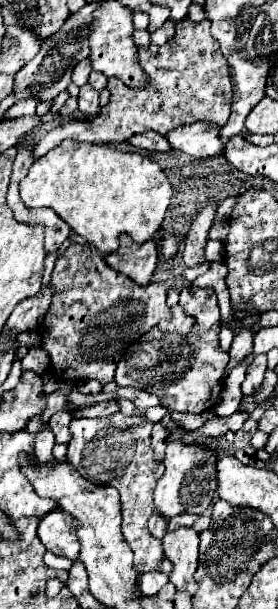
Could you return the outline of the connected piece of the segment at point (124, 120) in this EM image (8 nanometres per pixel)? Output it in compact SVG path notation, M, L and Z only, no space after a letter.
M190 19L178 21L176 23L176 37L168 41L166 45L150 45L150 47L138 47L140 53L140 67L148 73L150 85L142 89L130 89L126 87L120 79L108 79L108 91L110 91L110 101L102 111L88 123L64 123L54 129L50 129L32 149L32 159L38 159L46 155L50 149L60 145L64 139L76 139L82 143L122 143L128 141L132 135L144 133L144 131L156 131L160 135L166 135L166 131L182 125L190 125L194 121L210 121L224 125L226 119L230 117L230 103L232 103L233 87L231 84L229 66L218 47L218 41L210 35L210 21L204 19L202 23L192 23Z

